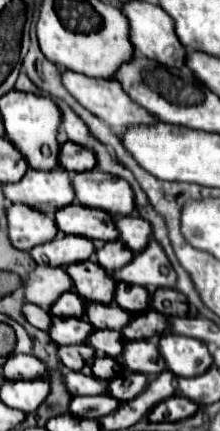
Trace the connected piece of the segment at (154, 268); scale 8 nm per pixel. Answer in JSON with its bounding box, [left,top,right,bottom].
[111,239,177,293]

